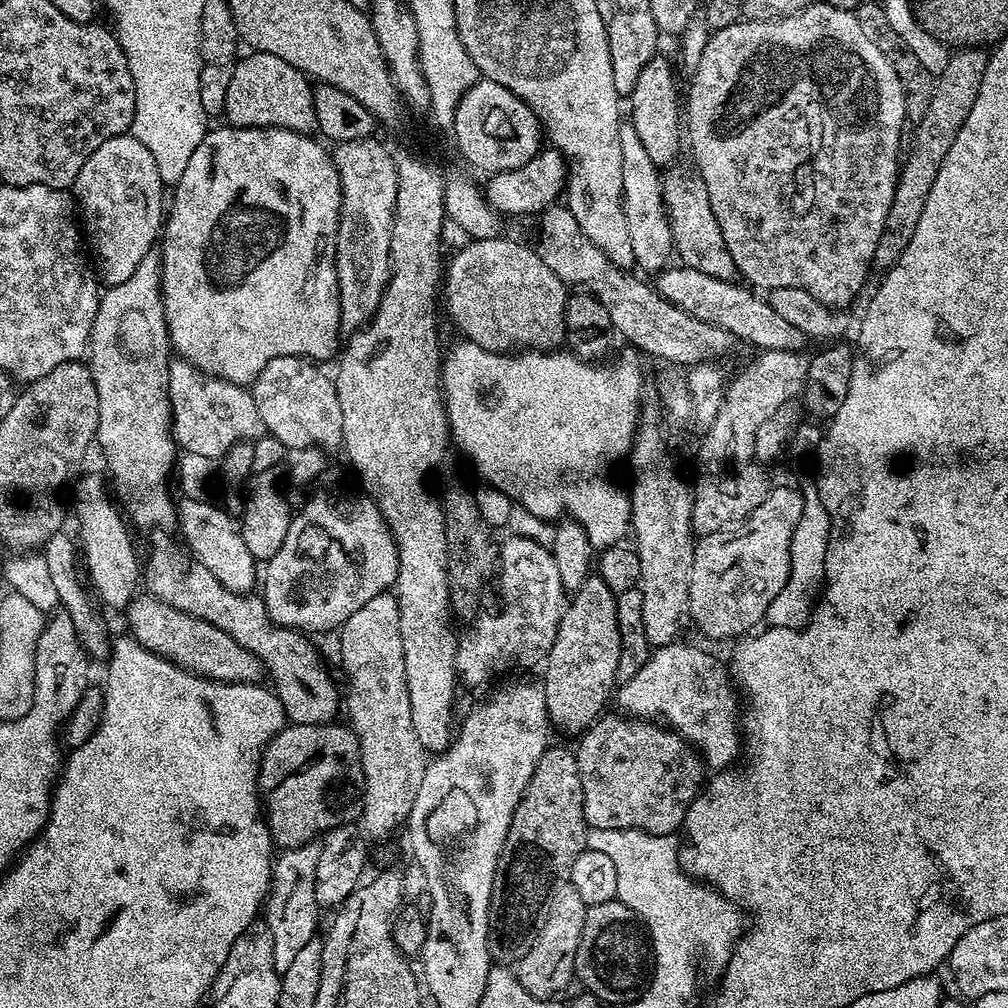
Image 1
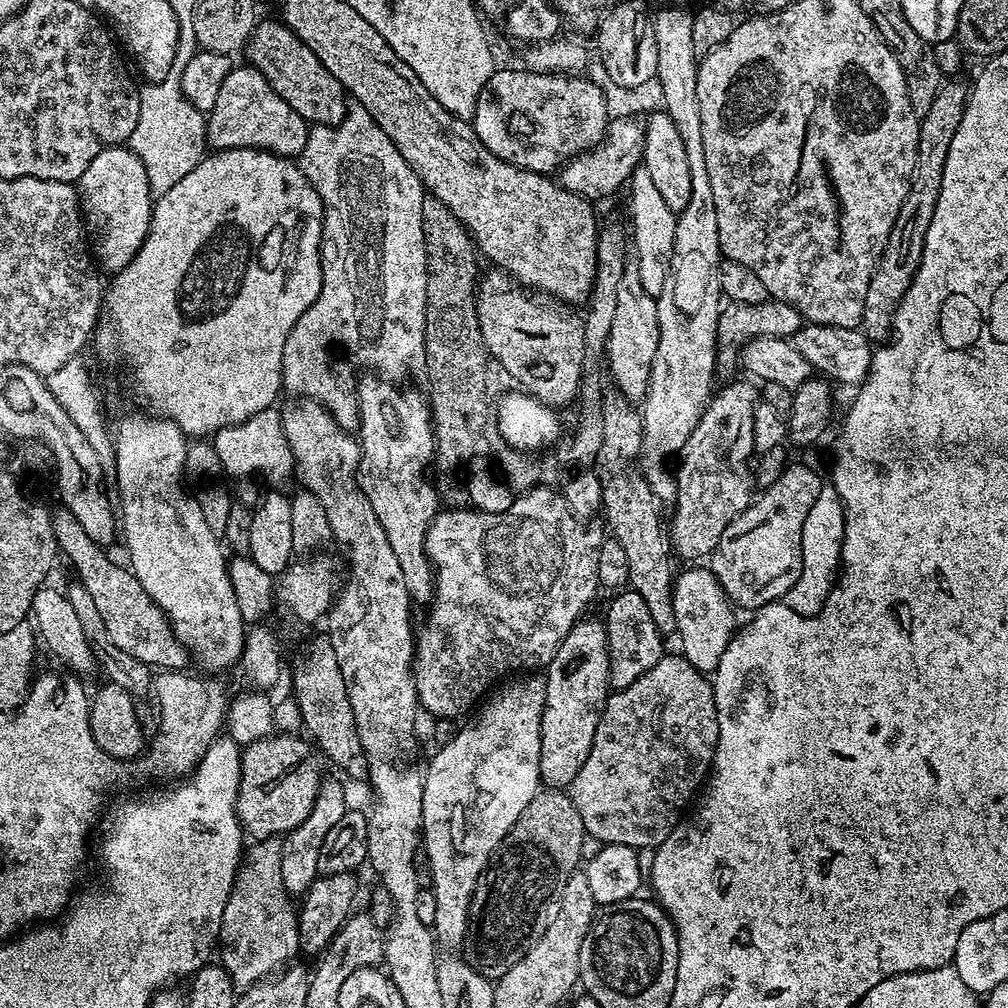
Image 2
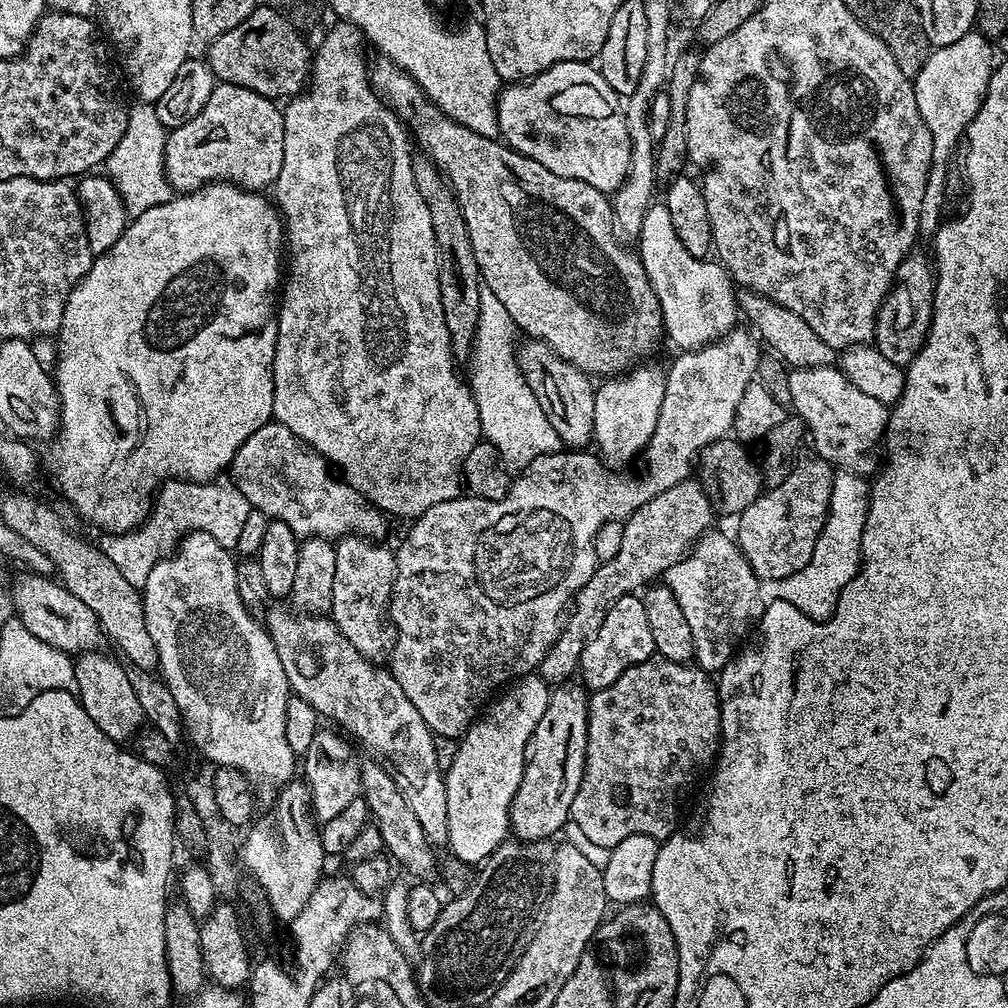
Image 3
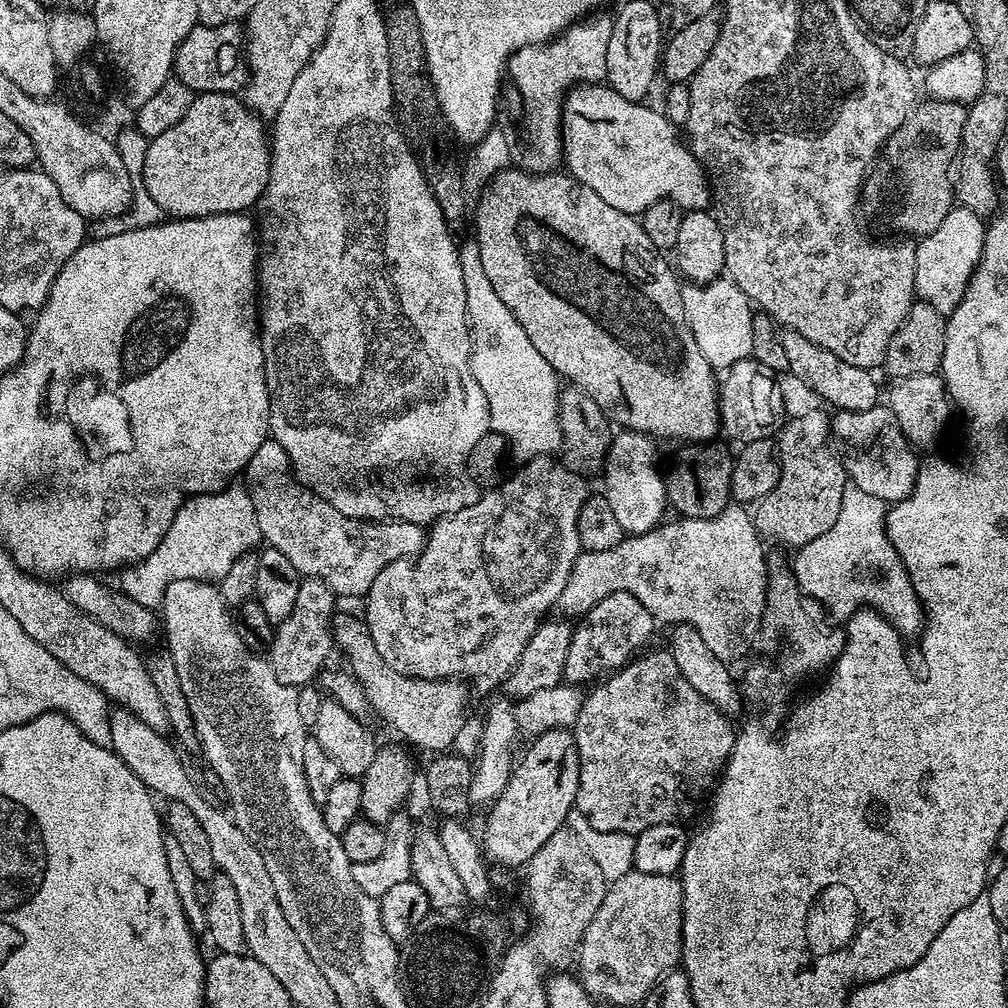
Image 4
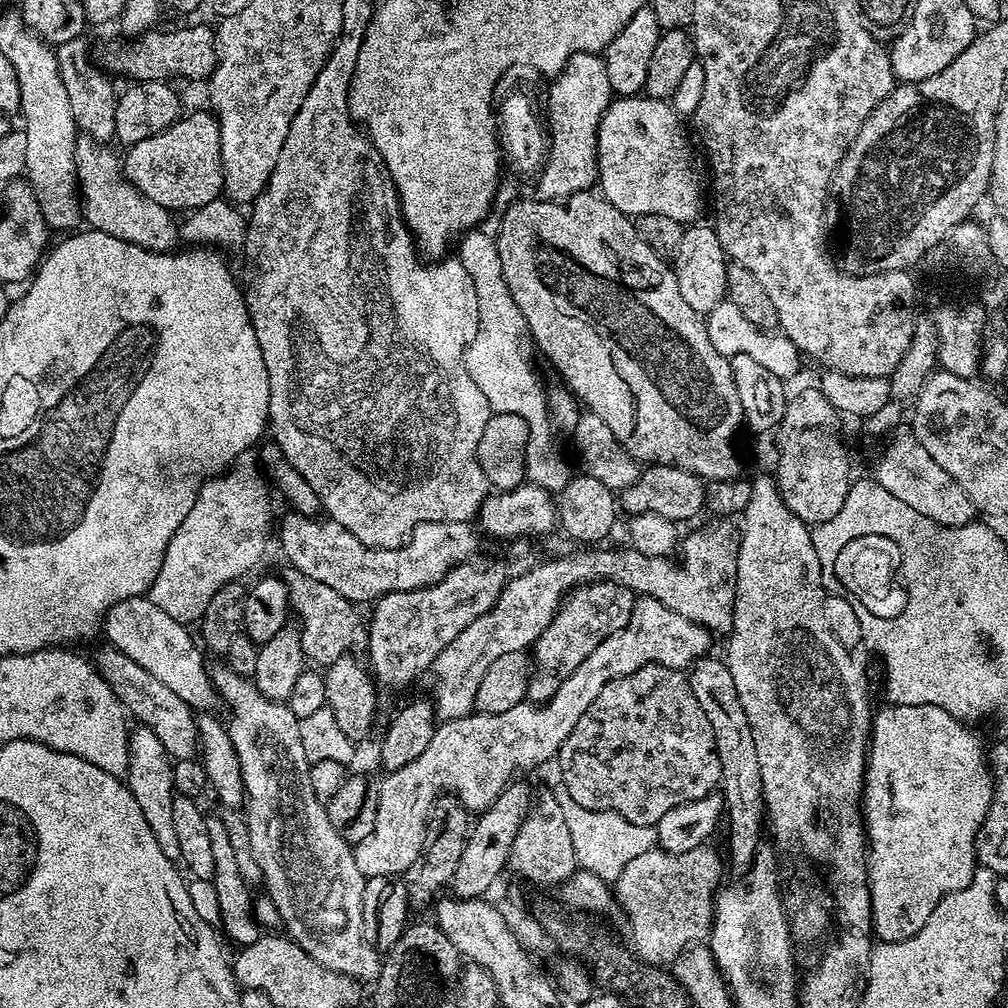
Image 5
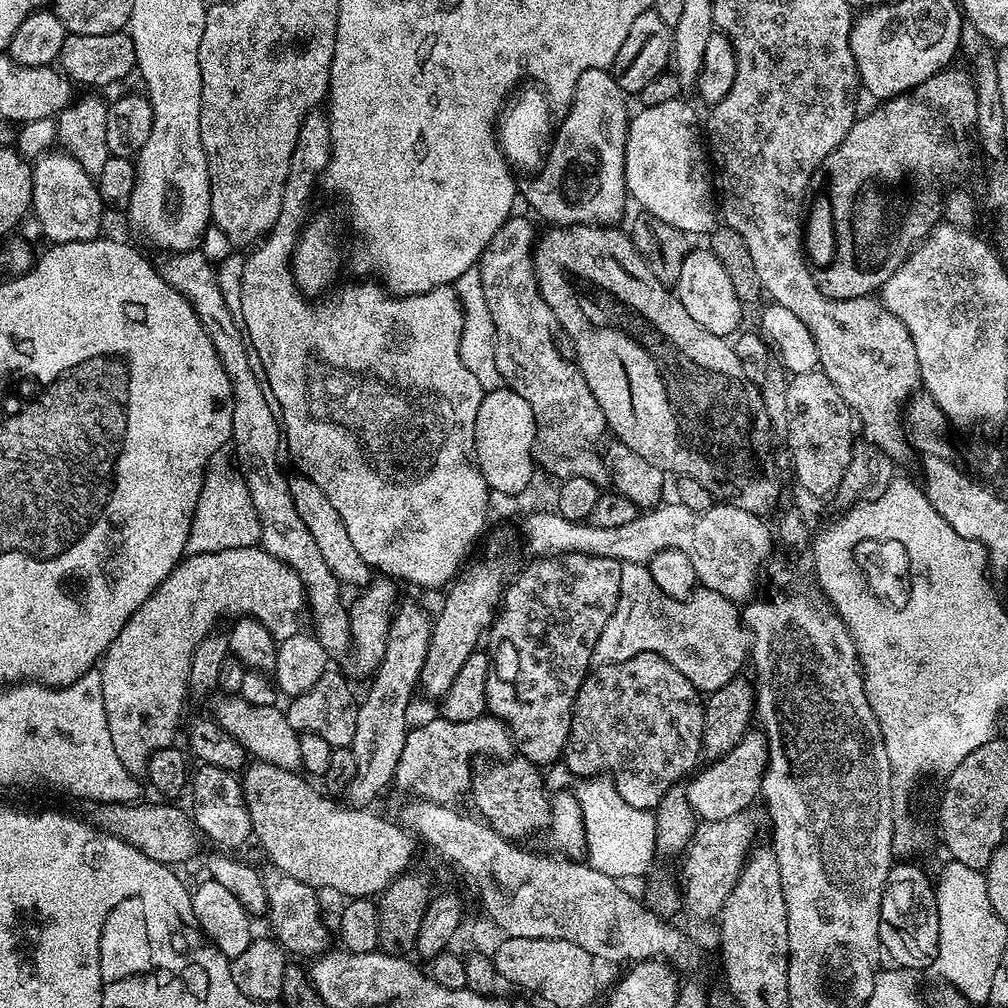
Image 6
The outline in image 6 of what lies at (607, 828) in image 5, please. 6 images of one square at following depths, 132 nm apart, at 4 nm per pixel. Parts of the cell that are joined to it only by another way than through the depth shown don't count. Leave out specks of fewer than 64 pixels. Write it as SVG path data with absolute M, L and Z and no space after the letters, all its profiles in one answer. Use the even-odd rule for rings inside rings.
M607 775L584 778L579 784L580 788L577 787L575 793L582 806L587 863L607 876L625 878L624 876L642 875L651 866L652 859L657 859L658 856L655 846L655 815L649 809L635 808L630 802L626 802L626 798L622 798L622 794L616 789L616 784Z

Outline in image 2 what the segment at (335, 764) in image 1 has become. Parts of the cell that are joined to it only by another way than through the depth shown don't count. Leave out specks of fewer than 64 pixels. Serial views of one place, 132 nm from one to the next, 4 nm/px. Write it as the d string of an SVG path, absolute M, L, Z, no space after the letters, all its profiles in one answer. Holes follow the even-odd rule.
M273 734L243 745L236 813L245 837L253 841L271 840L294 831L306 814L310 814L321 775L319 772L323 768L326 768L323 755L300 734Z

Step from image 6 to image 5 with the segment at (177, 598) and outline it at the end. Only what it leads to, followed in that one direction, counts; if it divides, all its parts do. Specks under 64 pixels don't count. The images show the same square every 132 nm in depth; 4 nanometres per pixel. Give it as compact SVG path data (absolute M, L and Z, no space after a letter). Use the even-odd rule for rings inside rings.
M289 567L287 571L282 578L288 587L291 611L300 615L298 627L305 657L311 663L313 660L313 665L327 666L338 658L349 655L356 644L356 631L360 628L360 620L356 617L357 605L338 594L338 590L330 590L326 582L314 582L314 578L302 574L294 567ZM136 726L131 729L128 738L128 774L126 783L130 794L134 794L134 802L138 802L138 810L142 810L142 818L146 818L146 826L150 826L150 834L162 846L162 854L174 862L180 860L177 831L174 830L172 799L174 761L168 751L158 742L158 737L151 728Z

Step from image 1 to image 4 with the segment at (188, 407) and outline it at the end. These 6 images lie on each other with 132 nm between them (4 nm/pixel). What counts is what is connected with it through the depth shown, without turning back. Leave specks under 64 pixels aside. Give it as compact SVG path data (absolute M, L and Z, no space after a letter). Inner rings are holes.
M269 438L254 450L247 476L263 543L282 550L301 577L322 580L339 595L363 597L381 570L409 555L404 544L410 543L412 536L406 529L396 528L400 526L392 522L365 522L338 514L330 502L315 496L296 479L288 455L276 440Z

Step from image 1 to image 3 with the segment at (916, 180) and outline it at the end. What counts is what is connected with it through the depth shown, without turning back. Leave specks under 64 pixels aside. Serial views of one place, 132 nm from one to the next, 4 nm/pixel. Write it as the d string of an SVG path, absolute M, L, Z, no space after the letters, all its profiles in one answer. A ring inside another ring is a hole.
M920 251L909 252L908 257L900 263L896 279L892 281L892 289L888 291L888 297L884 299L884 305L876 316L874 347L886 354L890 362L901 366L907 366L918 354L918 350L922 350L932 321L932 303L936 293L934 264L929 253L927 256Z

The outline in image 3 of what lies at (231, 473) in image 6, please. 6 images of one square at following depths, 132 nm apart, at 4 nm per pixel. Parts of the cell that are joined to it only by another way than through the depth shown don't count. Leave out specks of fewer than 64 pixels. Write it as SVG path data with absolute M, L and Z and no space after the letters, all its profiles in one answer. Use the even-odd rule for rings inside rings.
M217 478L201 484L186 480L165 480L155 493L148 519L130 532L109 535L108 541L102 544L102 550L106 558L110 558L114 566L118 566L122 578L126 578L130 586L140 590L143 589L153 566L164 557L172 555L189 532L205 532L222 547L235 549L246 516L252 509L242 490L238 490L238 486L231 479Z

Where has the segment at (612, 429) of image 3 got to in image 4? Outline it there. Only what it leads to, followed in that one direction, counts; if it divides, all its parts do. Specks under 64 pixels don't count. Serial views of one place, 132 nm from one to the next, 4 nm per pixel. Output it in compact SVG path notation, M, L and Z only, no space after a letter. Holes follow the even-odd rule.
M620 430L617 433L617 436L611 437L603 466L602 494L606 502L610 502L618 526L622 526L625 534L643 536L665 519L666 497L662 472L661 469L656 469L656 460L652 457L653 441L649 437L642 432L627 430Z

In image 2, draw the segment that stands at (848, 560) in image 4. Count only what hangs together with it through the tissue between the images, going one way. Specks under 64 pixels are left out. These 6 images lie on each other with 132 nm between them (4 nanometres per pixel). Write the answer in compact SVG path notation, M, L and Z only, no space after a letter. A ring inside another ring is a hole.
M828 482L821 487L814 506L810 506L810 514L806 514L806 522L802 526L802 574L798 574L798 582L790 586L784 596L783 603L790 610L803 616L817 616L824 608L826 598L833 584L838 579L840 570L840 551L844 537L844 507Z

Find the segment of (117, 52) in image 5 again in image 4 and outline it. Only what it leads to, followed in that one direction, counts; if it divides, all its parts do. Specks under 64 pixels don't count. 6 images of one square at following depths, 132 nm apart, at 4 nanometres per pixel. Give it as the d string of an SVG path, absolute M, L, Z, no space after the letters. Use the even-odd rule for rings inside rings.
M197 23L176 48L175 79L183 82L194 94L237 93L248 83L249 75L245 57L242 55L242 28L239 23L218 26Z

